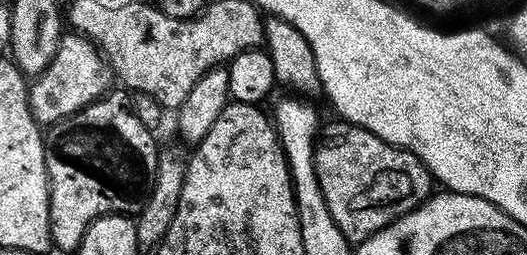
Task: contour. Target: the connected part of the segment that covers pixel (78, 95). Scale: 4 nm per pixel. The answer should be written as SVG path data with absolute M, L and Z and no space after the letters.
M61 34L60 44L54 53L54 61L40 75L31 80L28 88L28 107L33 118L41 125L57 123L70 115L77 115L83 107L89 107L109 94L114 75L100 48L83 35Z

